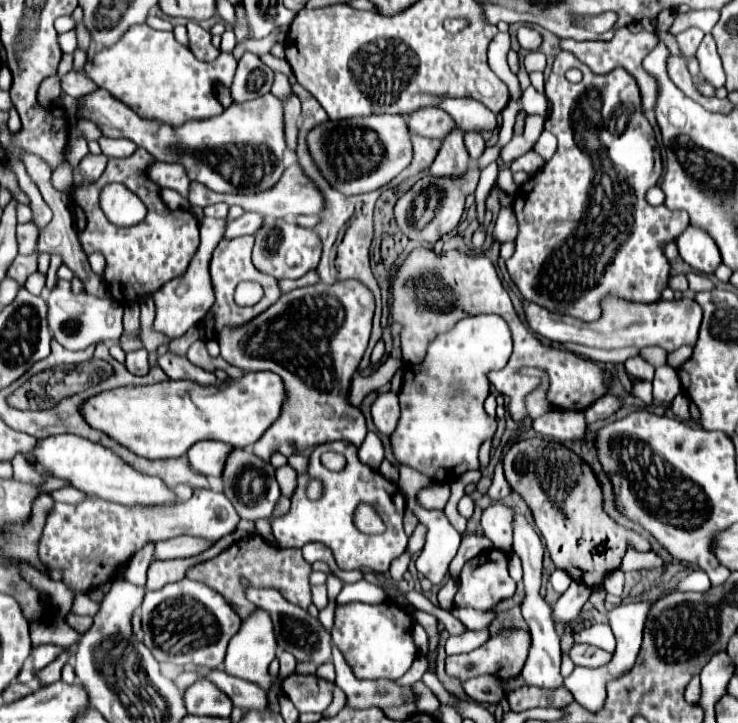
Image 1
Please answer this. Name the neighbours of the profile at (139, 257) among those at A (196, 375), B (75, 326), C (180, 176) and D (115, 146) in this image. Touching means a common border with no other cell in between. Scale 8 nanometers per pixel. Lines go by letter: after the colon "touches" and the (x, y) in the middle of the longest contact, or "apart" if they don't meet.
A: apart
B: touches (115, 300)
C: touches (149, 178)
D: touches (123, 157)

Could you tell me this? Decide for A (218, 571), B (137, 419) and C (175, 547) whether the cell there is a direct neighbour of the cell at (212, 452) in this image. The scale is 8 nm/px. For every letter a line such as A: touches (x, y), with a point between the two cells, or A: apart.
A: apart
B: touches (212, 440)
C: apart

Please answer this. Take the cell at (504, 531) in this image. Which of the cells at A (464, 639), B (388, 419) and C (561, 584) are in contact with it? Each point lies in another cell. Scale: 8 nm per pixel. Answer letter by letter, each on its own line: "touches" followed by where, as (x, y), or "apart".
A: apart
B: apart
C: apart

